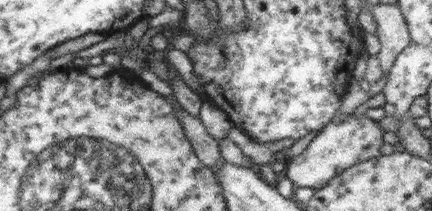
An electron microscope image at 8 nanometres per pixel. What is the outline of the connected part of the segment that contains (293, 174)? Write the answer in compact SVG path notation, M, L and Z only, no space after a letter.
M342 114L326 124L308 147L298 156L288 160L283 175L286 175L295 188L313 188L318 190L326 187L332 180L337 179L342 172L359 163L366 163L370 158L380 156L380 148L384 144L384 129L372 118L365 114Z

